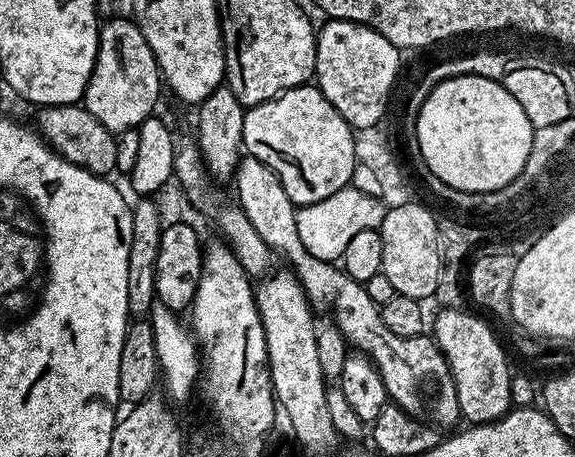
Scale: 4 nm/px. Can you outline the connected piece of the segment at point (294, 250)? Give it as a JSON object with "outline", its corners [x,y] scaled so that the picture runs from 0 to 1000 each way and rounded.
{"outline":[[[421,341],[412,357],[410,379],[402,387],[403,400],[412,411],[410,446],[419,451],[430,479],[437,479],[437,497],[450,505],[450,523],[464,532],[468,547],[482,551],[483,545],[496,560],[497,575],[504,580],[497,582],[527,628],[539,670],[579,667],[577,700],[588,724],[609,757],[621,755],[623,775],[647,790],[673,847],[678,880],[694,888],[710,910],[723,912],[762,941],[786,941],[786,930],[803,919],[798,864],[791,856],[784,803],[758,744],[746,733],[715,742],[680,733],[680,724],[666,716],[663,678],[647,659],[633,621],[610,611],[600,600],[598,586],[581,573],[548,567],[548,558],[527,540],[517,495],[518,451],[511,449],[499,418],[492,418],[492,400],[485,400],[471,365],[450,357],[450,348],[442,344]]]}

